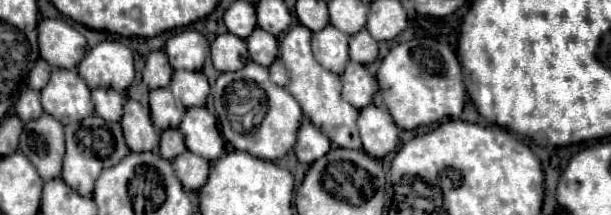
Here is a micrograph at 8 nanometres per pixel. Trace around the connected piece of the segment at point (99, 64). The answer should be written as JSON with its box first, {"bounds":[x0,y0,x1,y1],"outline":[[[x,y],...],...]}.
{"bounds":[77,40,135,92],"outline":[[[103,40],[85,54],[77,70],[89,88],[105,86],[125,92],[135,78],[133,52],[117,40]]]}

